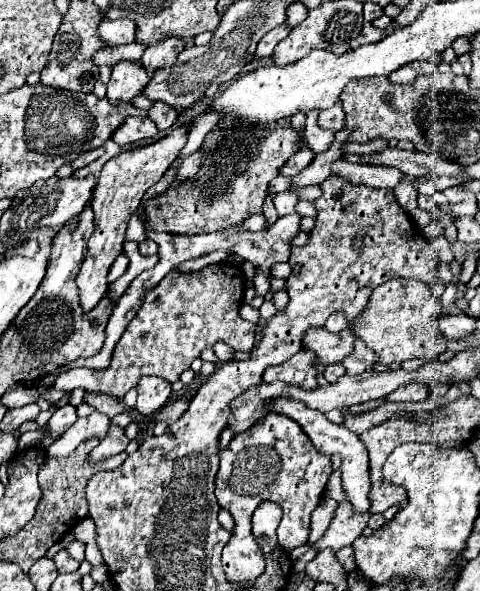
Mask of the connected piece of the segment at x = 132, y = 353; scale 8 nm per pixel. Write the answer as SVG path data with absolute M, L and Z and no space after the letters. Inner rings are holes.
M212 263L194 273L170 271L156 289L146 293L140 311L118 341L108 369L70 369L58 375L52 387L60 391L82 387L122 399L128 389L136 387L142 375L158 375L170 383L176 381L180 373L216 341L228 343L234 351L250 351L256 343L258 327L238 315L244 281L242 269L230 263Z

